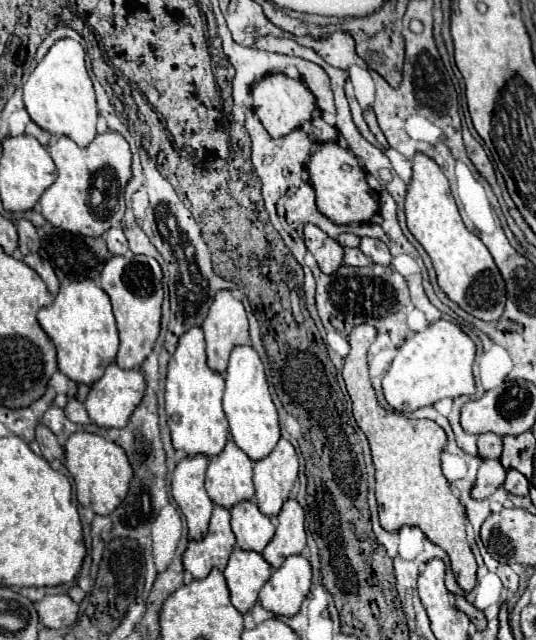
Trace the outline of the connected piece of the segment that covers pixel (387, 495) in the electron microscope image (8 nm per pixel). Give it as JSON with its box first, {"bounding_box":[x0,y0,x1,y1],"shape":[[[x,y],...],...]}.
{"bounding_box":[344,324,476,592],"shape":[[[370,324],[354,326],[350,332],[350,354],[344,358],[344,382],[352,398],[356,424],[366,434],[376,468],[376,500],[380,524],[384,530],[400,530],[402,526],[418,526],[434,544],[442,546],[452,562],[456,582],[464,592],[476,584],[476,558],[466,540],[466,514],[460,500],[452,494],[450,482],[442,474],[440,454],[446,448],[446,432],[432,420],[412,420],[396,412],[388,412],[378,404],[366,364],[368,346],[376,340],[376,328]]]}

